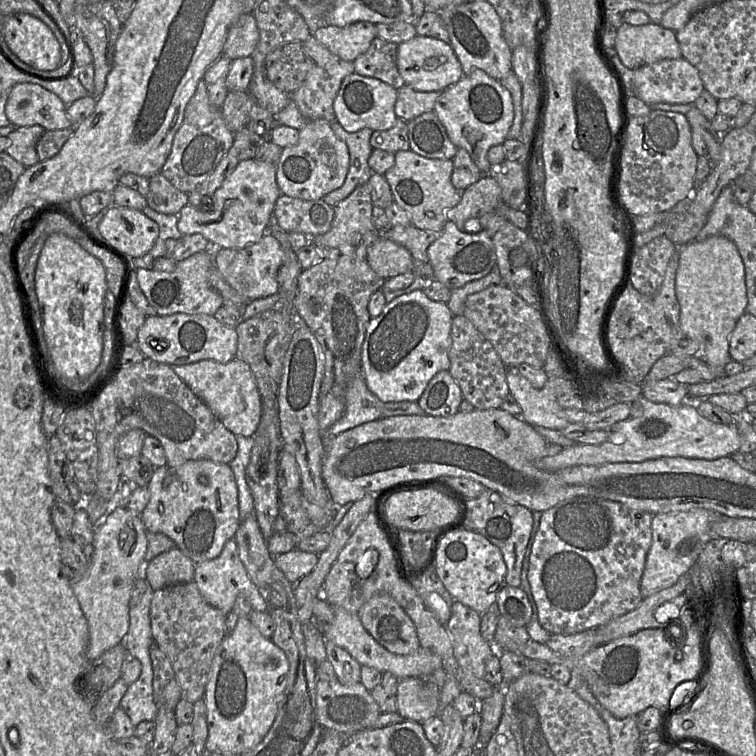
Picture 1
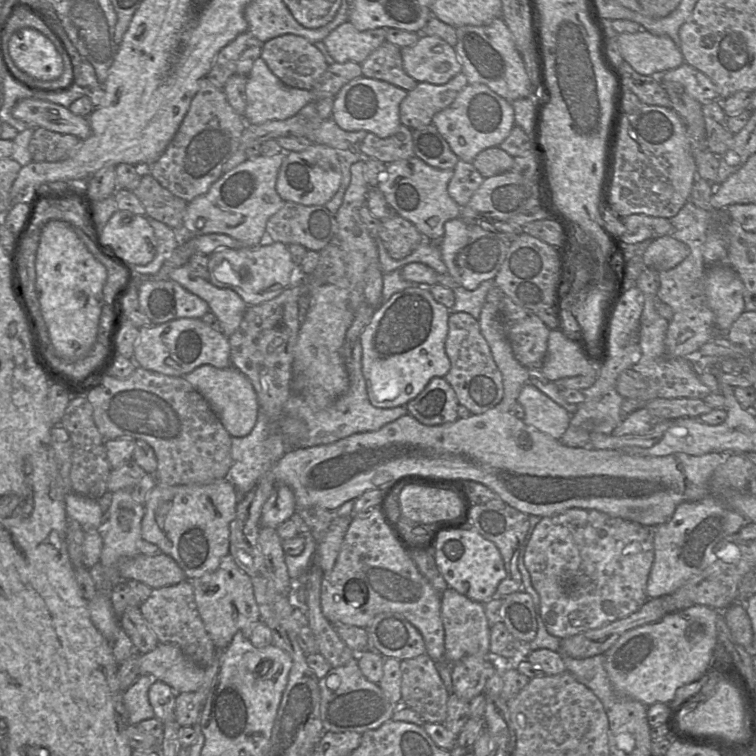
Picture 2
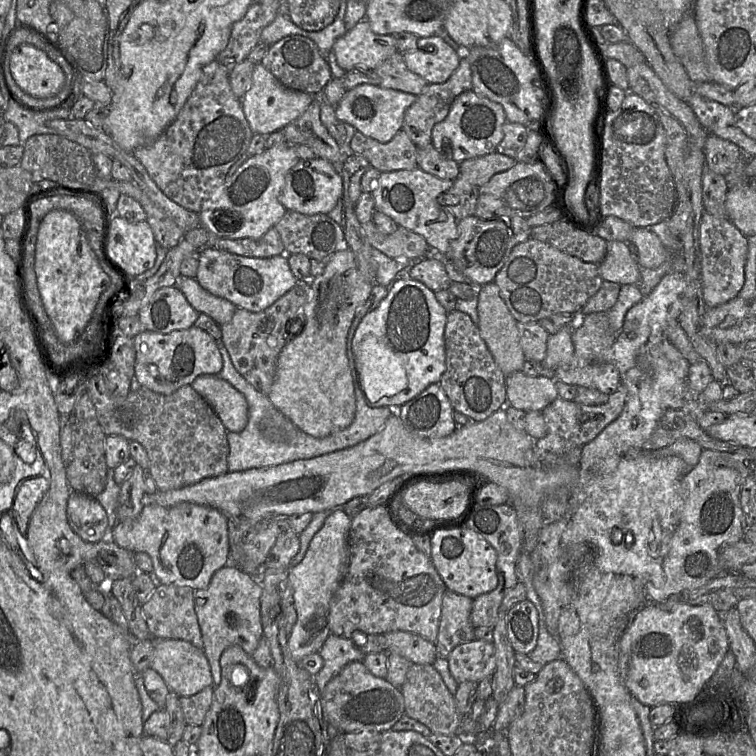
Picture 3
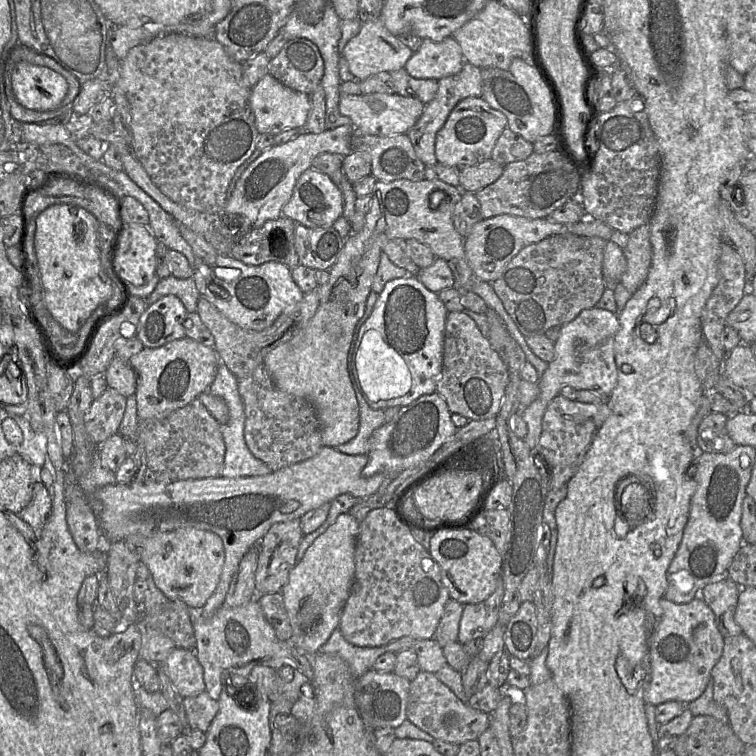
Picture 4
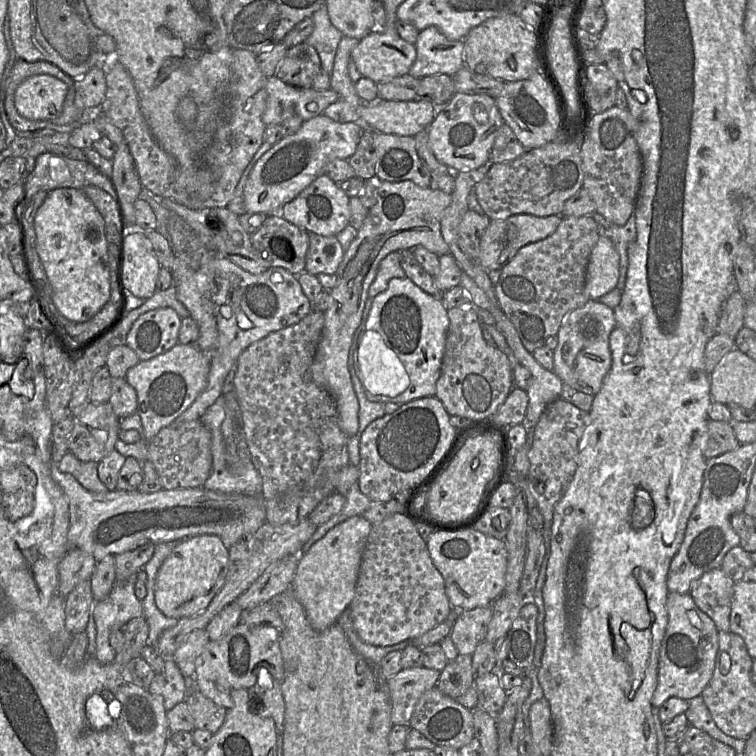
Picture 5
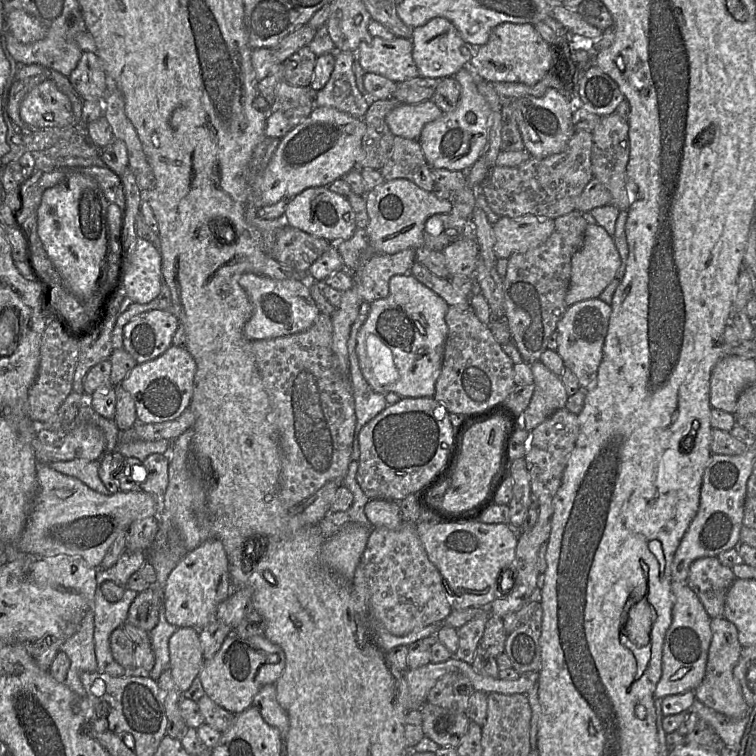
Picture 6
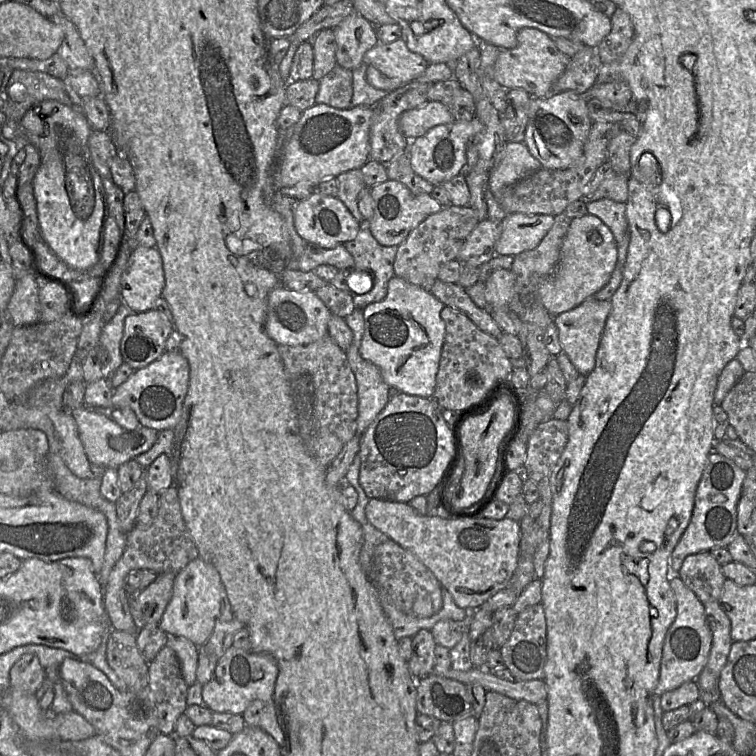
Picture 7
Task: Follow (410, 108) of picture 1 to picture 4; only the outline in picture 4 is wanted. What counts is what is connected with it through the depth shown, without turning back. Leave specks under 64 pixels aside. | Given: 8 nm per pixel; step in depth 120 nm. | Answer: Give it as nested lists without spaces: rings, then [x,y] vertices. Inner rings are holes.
[[[467,61],[463,68],[456,74],[438,80],[438,90],[432,101],[425,104],[423,113],[406,133],[409,137],[418,158],[425,166],[434,166],[438,163],[435,155],[435,140],[437,132],[444,126],[445,122],[454,107],[467,97],[482,96],[481,68]]]

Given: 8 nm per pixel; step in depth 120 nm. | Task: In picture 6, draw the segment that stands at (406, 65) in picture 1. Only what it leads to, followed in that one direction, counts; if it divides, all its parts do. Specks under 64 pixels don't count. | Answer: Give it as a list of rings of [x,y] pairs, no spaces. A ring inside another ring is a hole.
[[[436,17],[423,26],[413,28],[411,41],[413,44],[412,57],[418,68],[419,76],[442,79],[454,77],[464,68],[476,53],[476,47],[465,42],[455,26],[446,18]]]

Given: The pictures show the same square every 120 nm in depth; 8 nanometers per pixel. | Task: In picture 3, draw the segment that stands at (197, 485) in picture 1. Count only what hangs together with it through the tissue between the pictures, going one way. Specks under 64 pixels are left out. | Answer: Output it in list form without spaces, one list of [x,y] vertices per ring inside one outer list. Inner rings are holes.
[[[191,502],[171,507],[145,504],[141,513],[110,530],[109,539],[132,553],[145,552],[153,563],[153,577],[157,583],[188,586],[193,590],[208,587],[214,573],[229,562],[230,547],[226,517],[216,508]]]

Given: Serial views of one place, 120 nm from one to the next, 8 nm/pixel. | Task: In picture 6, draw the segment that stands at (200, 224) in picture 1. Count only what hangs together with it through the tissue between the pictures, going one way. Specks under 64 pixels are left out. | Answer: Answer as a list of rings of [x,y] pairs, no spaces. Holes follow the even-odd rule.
[[[315,106],[303,122],[280,139],[262,177],[261,207],[291,199],[308,188],[328,186],[357,168],[362,159],[362,138],[365,131],[363,119],[332,107]]]

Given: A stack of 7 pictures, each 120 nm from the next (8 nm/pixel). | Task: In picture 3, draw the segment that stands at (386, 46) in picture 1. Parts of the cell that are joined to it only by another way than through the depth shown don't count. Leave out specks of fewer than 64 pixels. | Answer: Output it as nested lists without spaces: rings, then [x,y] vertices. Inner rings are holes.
[[[397,51],[374,70],[380,78],[380,87],[418,96],[428,82],[408,70],[404,56]]]

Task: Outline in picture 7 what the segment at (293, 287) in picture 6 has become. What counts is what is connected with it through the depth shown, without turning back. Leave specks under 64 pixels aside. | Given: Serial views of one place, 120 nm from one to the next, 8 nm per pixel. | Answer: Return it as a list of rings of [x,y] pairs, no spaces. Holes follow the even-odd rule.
[[[277,287],[268,295],[265,330],[278,345],[307,345],[328,335],[331,316],[331,311],[315,292],[297,292],[286,287]]]

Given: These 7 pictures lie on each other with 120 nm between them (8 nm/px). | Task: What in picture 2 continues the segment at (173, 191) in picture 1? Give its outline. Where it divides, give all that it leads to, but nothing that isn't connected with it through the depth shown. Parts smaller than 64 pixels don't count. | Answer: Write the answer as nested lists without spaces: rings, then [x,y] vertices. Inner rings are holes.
[[[143,171],[141,180],[132,192],[146,210],[146,216],[158,220],[173,230],[183,227],[187,202],[164,188],[150,173]]]

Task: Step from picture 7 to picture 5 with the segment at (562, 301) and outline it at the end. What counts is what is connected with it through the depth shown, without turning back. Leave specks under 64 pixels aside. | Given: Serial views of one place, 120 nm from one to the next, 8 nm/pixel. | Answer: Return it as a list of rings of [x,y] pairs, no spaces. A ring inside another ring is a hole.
[[[599,237],[591,251],[585,275],[585,295],[597,300],[613,290],[619,279],[619,254],[611,239]]]

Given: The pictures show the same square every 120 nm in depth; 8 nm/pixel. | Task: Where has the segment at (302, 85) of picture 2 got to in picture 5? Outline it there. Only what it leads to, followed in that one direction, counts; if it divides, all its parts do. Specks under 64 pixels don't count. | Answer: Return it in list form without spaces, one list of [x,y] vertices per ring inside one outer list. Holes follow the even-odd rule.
[[[300,43],[288,48],[274,75],[291,86],[310,88],[320,70],[321,61],[316,49]]]

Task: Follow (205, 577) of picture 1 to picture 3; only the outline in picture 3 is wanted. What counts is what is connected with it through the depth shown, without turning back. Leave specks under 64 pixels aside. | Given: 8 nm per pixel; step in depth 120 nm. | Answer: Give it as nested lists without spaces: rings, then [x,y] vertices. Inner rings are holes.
[[[231,563],[214,573],[207,588],[194,590],[194,609],[201,630],[203,651],[211,668],[213,688],[221,682],[220,658],[223,652],[228,647],[237,645],[250,655],[263,638],[261,594],[259,580]]]

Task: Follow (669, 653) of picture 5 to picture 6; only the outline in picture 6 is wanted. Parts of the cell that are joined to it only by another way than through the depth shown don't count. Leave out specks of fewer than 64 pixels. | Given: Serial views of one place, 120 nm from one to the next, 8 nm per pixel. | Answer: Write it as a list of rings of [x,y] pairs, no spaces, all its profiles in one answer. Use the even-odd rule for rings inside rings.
[[[672,581],[673,597],[672,622],[668,628],[662,650],[662,676],[656,686],[654,696],[663,699],[666,696],[694,691],[701,684],[708,661],[711,643],[711,618],[698,596],[687,585]]]

